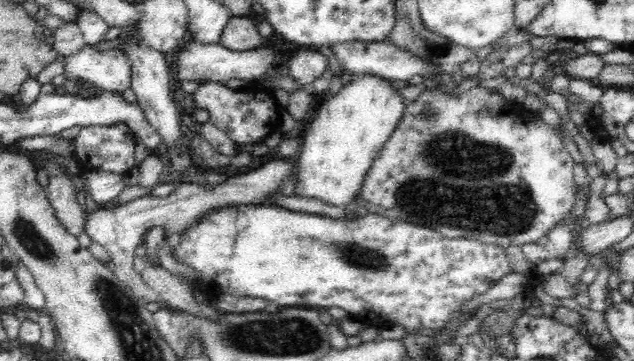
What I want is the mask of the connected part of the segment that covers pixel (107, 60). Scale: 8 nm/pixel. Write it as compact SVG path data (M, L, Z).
M86 45L79 53L66 57L64 75L77 84L90 81L107 92L122 93L132 85L131 60L118 50L100 52L97 45Z

